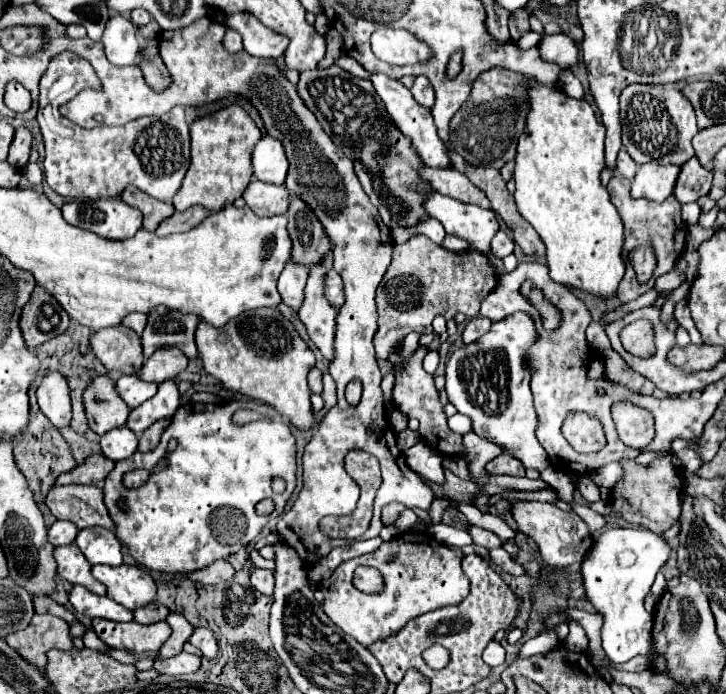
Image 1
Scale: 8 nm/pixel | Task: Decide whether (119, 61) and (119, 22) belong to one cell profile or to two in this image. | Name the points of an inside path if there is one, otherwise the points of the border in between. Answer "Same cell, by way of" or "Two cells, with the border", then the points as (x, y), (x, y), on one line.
Same cell, by way of (117, 42)

